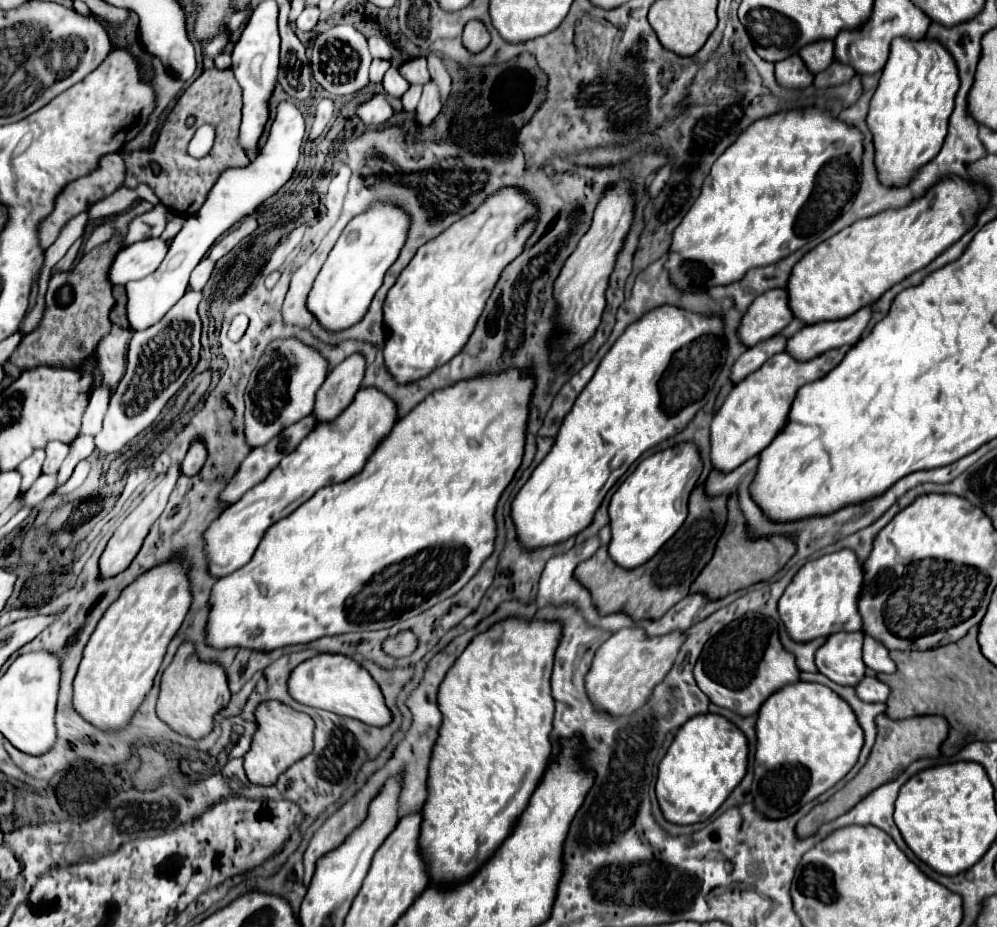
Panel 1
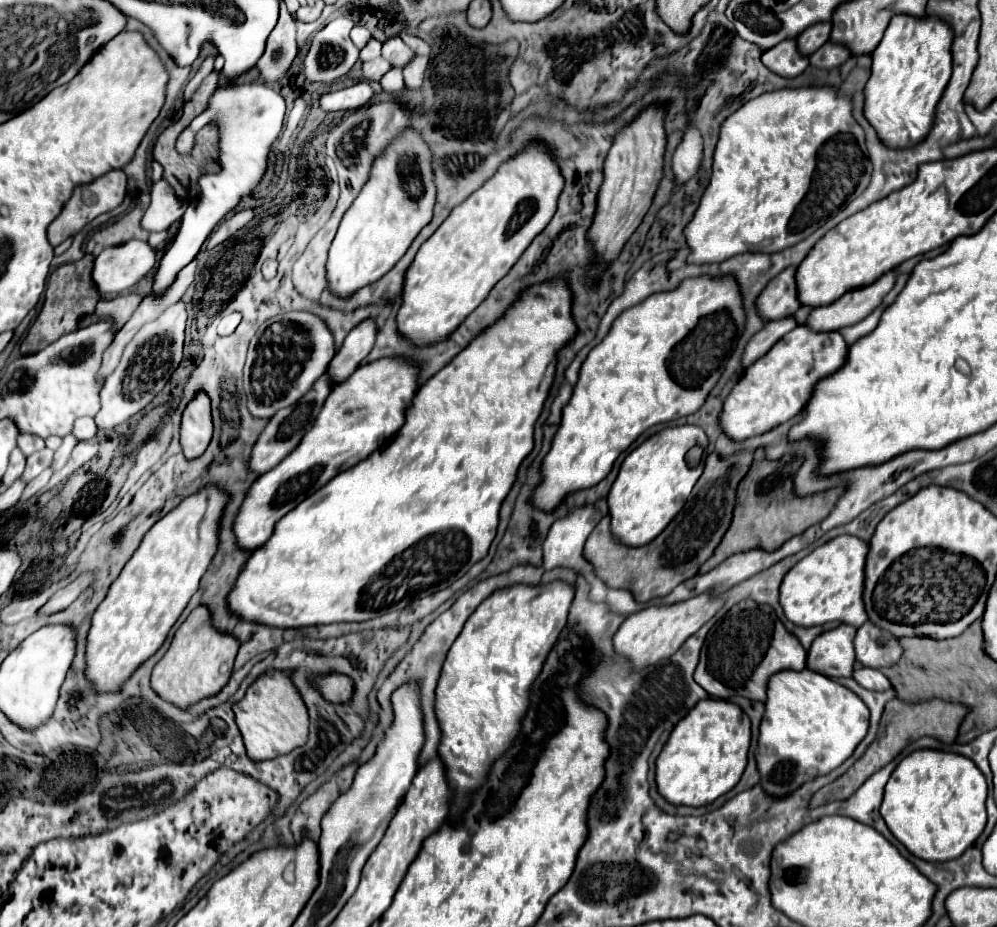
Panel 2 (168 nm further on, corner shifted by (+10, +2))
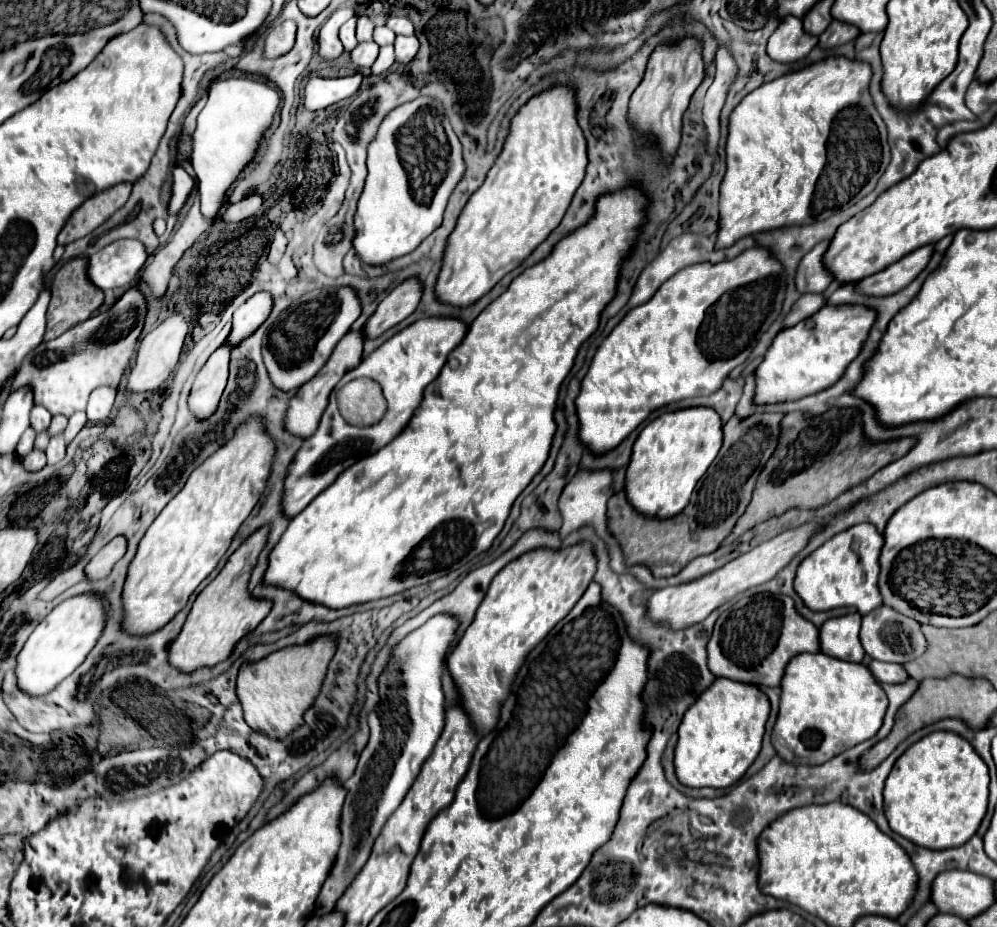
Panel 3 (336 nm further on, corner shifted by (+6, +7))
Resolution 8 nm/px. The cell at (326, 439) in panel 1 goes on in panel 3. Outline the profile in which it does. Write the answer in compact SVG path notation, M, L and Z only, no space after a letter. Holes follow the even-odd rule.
M441 316L421 318L411 326L403 328L401 332L397 332L393 338L381 344L373 354L369 354L355 370L349 370L341 378L337 388L361 376L375 378L381 384L383 394L387 398L387 404L389 404L387 414L381 418L381 422L373 426L367 426L367 428L351 426L341 418L335 404L335 390L333 390L329 406L323 412L321 422L317 426L317 432L303 442L301 450L297 452L297 462L289 466L289 474L285 478L285 496L283 496L283 512L287 516L293 518L301 510L305 510L307 504L313 498L317 498L325 488L329 488L343 470L347 470L361 458L381 450L409 424L409 418L413 416L419 402L423 400L423 390L427 388L429 382L437 378L449 352L465 338L467 328L469 326L461 318L441 318Z

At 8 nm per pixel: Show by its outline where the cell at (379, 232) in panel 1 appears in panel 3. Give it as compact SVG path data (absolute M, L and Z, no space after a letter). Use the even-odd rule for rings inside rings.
M419 96L391 110L381 122L375 140L369 144L369 176L357 206L357 238L353 242L359 258L365 260L365 264L385 264L393 258L405 256L413 252L435 228L441 226L447 200L465 174L461 142L457 134L447 136L443 120L443 104L431 96Z

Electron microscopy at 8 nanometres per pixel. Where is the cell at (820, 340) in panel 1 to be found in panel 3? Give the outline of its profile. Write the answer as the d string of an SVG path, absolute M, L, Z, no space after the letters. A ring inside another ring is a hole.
M935 244L917 248L915 252L893 262L885 270L861 280L859 290L865 294L871 294L871 296L887 296L887 294L899 292L909 282L913 282L917 278L917 274L929 264L933 252L935 252Z

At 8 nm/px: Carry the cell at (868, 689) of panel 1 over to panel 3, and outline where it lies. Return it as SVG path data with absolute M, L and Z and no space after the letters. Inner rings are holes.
M873 660L869 664L869 668L877 676L877 680L883 682L883 684L901 684L901 682L905 682L909 678L907 670L901 664L889 664L889 662Z

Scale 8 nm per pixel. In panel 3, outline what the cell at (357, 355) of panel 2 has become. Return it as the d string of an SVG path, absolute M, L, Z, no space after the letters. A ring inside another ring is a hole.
M417 276L407 278L401 282L377 308L377 312L367 320L363 326L367 338L377 338L391 326L405 320L409 314L415 312L423 296L423 282Z

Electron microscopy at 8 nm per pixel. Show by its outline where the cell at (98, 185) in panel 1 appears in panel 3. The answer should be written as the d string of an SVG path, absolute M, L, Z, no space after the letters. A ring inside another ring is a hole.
M123 182L101 194L95 194L93 198L87 198L75 210L75 214L71 214L67 226L59 232L57 244L67 246L69 242L75 242L91 234L97 226L109 220L109 216L113 216L129 200L129 194L131 194L131 184Z

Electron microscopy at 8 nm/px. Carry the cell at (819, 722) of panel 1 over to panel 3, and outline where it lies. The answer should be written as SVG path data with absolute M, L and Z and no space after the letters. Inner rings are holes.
M823 652L797 654L781 682L779 716L773 728L773 746L785 762L823 764L833 756L877 734L889 706L879 680L865 664L837 660Z

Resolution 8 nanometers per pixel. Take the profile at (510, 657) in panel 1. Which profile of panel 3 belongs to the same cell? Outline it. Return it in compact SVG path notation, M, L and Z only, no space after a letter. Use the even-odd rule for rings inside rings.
M579 542L563 550L537 548L533 552L527 552L521 558L509 562L509 566L505 566L505 570L501 570L497 578L493 578L489 594L485 596L485 602L481 602L475 620L465 630L463 638L459 640L459 644L455 646L455 650L447 660L451 678L463 696L465 710L473 714L473 722L477 722L477 726L481 726L485 734L487 730L493 730L493 722L497 722L497 706L501 706L501 698L509 694L509 686L513 684L513 674L517 674L517 666L521 666L525 654L529 654L529 650L533 650L533 646L537 646L537 642L541 642L541 638L545 638L545 634L549 634L549 630L561 618L565 618L565 614L575 606L575 602L587 590L589 582L595 576L595 570L597 570L597 556L593 546L589 542Z

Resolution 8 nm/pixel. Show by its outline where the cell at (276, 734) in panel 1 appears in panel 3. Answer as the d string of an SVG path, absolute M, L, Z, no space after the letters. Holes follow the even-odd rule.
M317 636L309 644L281 648L257 662L245 662L237 676L237 696L243 706L245 722L271 738L285 738L303 720L307 706L317 698L327 666L337 650L337 636Z

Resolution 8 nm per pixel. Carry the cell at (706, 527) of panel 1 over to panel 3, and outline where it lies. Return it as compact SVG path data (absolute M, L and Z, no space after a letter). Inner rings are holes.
M765 412L749 418L733 416L723 428L725 436L717 458L713 460L705 476L697 482L691 502L673 518L661 520L639 514L627 502L625 490L613 494L609 498L607 510L609 530L621 542L627 564L647 564L655 576L673 576L683 570L695 556L711 554L713 550L717 550L745 512L757 478L777 448L781 420L783 412Z

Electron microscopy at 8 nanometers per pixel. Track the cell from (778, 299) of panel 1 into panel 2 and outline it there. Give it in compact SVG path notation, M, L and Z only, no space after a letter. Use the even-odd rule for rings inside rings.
M787 267L783 273L779 273L769 281L765 291L759 293L755 307L765 323L791 317L801 307L797 301L793 275L795 275L795 267Z

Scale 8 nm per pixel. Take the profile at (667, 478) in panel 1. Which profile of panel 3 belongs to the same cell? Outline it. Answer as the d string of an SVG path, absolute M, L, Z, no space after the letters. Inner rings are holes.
M699 406L699 408L663 412L659 418L651 420L635 440L633 456L627 468L627 484L625 484L629 502L633 502L633 506L641 510L643 514L653 514L657 518L671 518L673 514L681 512L689 502L695 484L715 460L721 448L721 442L723 442L723 422L721 422L721 416L713 408Z

